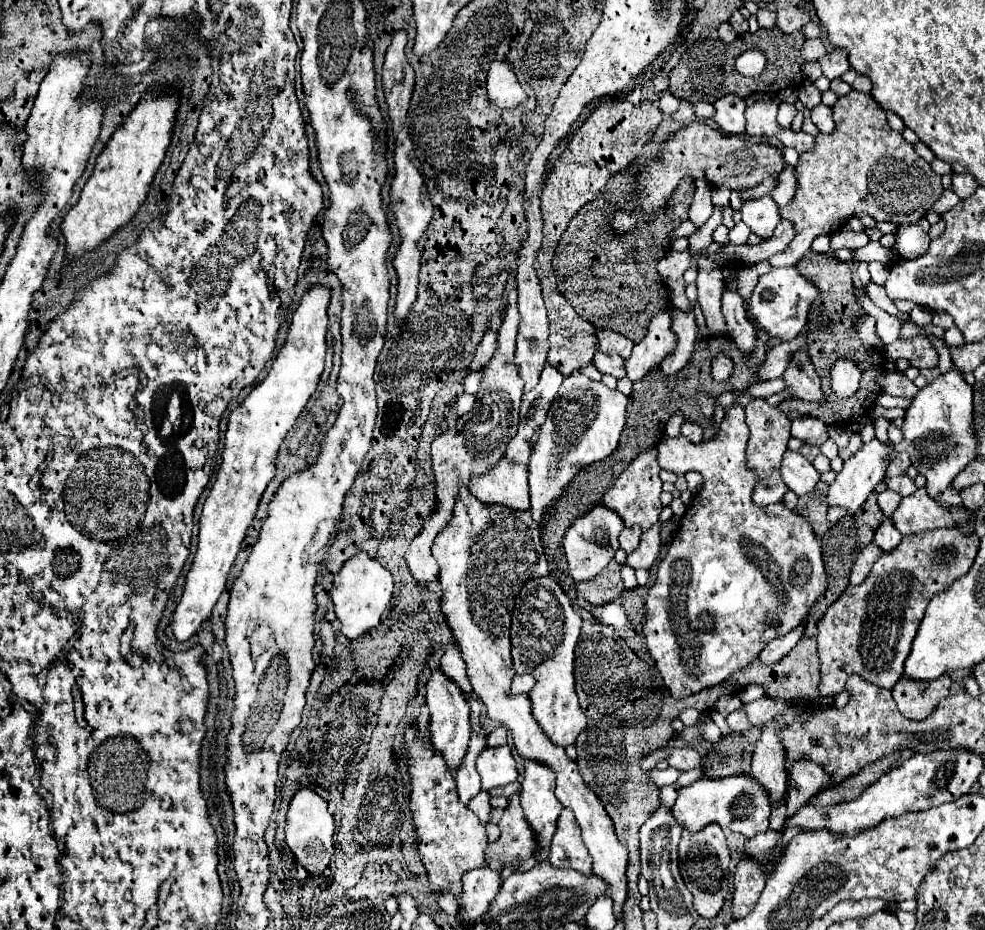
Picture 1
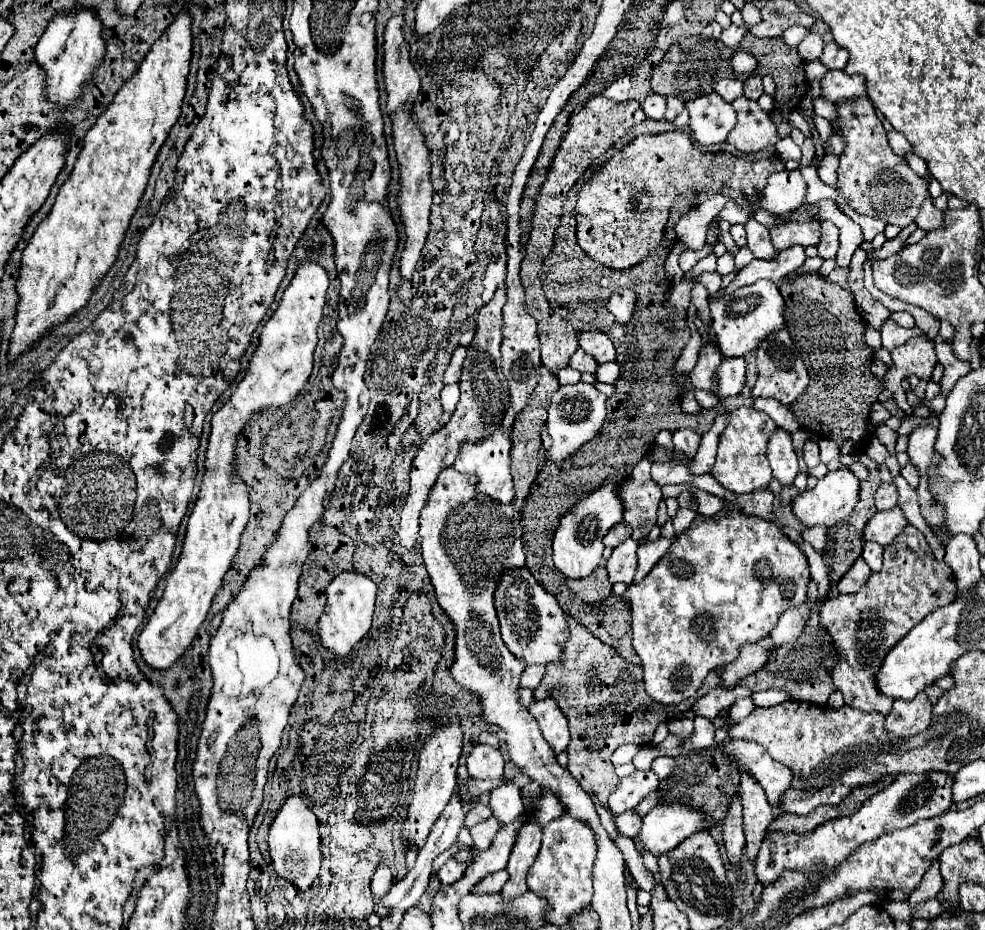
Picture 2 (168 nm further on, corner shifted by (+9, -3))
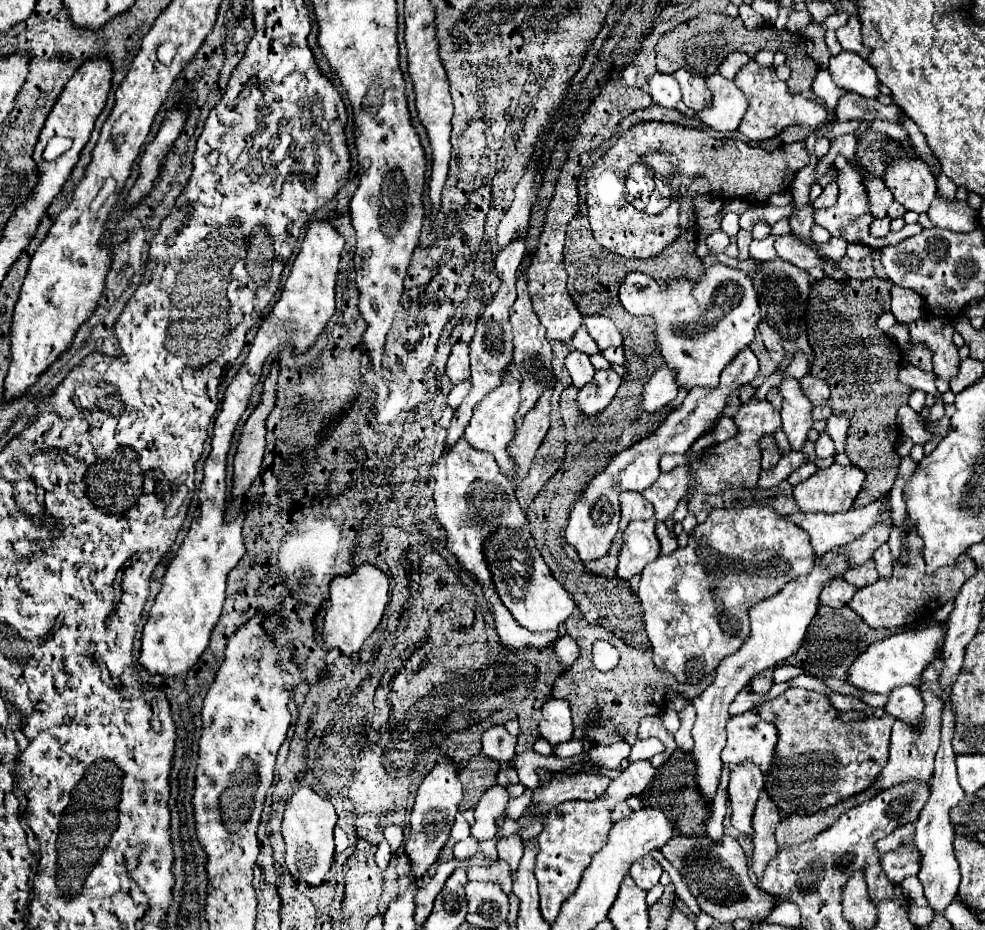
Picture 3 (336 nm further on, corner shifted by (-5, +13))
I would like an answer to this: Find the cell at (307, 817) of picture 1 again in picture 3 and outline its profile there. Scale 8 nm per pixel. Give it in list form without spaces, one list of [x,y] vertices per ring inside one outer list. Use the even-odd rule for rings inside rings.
[[[300,788],[290,798],[282,820],[282,836],[286,844],[286,866],[296,882],[306,882],[308,886],[320,886],[324,882],[324,874],[334,862],[332,832],[336,822],[338,816],[332,802],[320,798],[312,788]]]

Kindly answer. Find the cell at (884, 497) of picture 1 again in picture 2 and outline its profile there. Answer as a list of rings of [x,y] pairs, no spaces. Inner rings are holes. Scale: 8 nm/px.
[[[880,484],[880,488],[876,490],[876,496],[874,496],[876,508],[878,510],[890,510],[896,506],[896,498],[898,498],[898,494],[896,494],[894,484]]]

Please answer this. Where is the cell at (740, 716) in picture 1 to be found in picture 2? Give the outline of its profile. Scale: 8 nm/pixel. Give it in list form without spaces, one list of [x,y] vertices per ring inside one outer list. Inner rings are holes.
[[[740,698],[740,700],[736,700],[732,706],[730,706],[730,714],[728,714],[728,720],[732,720],[732,722],[742,722],[750,712],[754,710],[754,704],[752,704],[752,700],[750,698]]]

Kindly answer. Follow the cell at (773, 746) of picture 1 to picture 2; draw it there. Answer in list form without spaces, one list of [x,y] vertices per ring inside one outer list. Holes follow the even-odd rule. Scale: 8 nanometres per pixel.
[[[740,772],[740,800],[744,806],[744,836],[746,836],[746,854],[750,860],[756,858],[760,844],[768,832],[768,826],[774,820],[772,806],[766,800],[766,792],[762,792],[762,786],[758,786],[752,776],[746,776],[746,772]]]

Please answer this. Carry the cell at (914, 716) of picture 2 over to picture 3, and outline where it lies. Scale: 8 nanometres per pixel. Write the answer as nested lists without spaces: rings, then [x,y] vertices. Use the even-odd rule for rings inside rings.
[[[922,690],[922,698],[926,702],[924,708],[924,722],[920,726],[920,734],[912,732],[912,728],[908,728],[908,724],[904,724],[902,720],[896,720],[892,726],[892,738],[890,738],[890,756],[888,762],[884,766],[884,770],[880,772],[880,776],[874,780],[874,786],[878,790],[886,790],[898,784],[908,784],[908,782],[930,782],[932,778],[932,764],[934,764],[934,756],[936,750],[940,746],[940,712],[942,712],[942,702],[938,696],[934,696],[930,690]]]

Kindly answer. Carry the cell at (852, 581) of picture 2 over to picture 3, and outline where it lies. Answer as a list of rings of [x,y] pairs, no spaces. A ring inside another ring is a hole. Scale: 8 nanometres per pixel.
[[[866,560],[860,568],[854,568],[854,570],[848,570],[844,576],[842,576],[848,584],[852,584],[854,588],[864,588],[868,584],[874,584],[880,576],[876,572],[876,566],[872,560]]]

